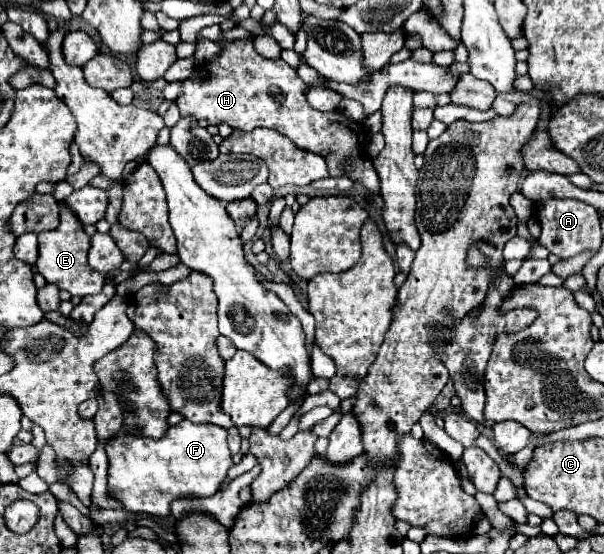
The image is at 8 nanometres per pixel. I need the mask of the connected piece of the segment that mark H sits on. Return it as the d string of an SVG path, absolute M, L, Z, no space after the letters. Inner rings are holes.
M220 25L203 27L199 39L223 41L225 51L219 57L199 69L183 81L183 89L177 97L177 107L181 117L207 119L213 125L227 123L229 127L241 131L253 131L257 127L269 127L289 137L297 147L309 149L327 161L331 177L349 177L353 183L365 187L371 195L379 193L379 177L373 169L371 157L365 153L365 127L363 123L353 123L339 111L321 113L313 109L305 97L305 83L295 73L291 65L283 59L261 57L252 39L225 41L221 39ZM263 119L263 121L257 121Z

